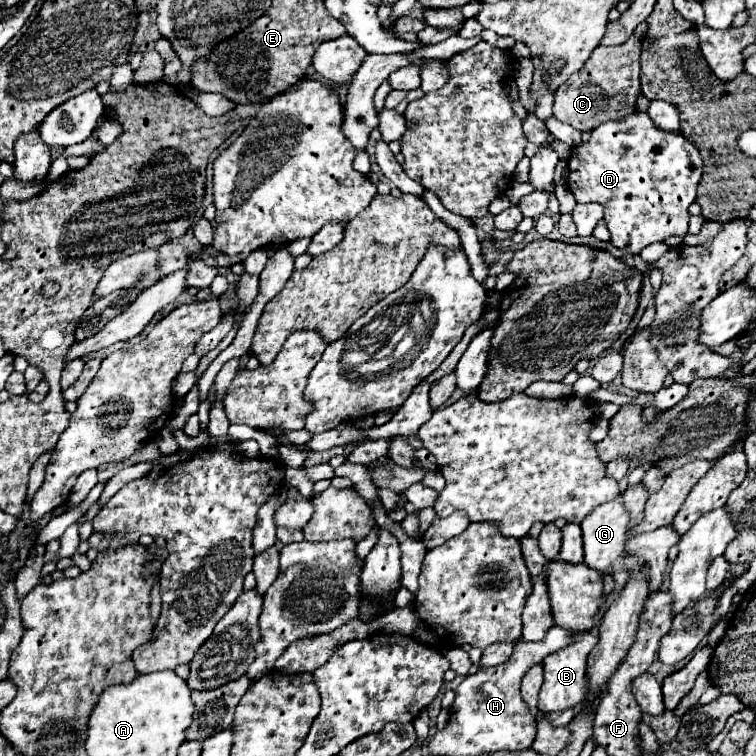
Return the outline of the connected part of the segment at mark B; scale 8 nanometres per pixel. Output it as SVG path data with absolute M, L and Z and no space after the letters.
M583 633L583 637L579 637L579 635L575 635L575 637L577 637L577 641L563 647L561 651L545 657L545 661L543 661L545 681L539 691L539 711L541 713L563 711L563 709L575 707L583 701L583 693L587 693L587 657L599 639L595 633Z

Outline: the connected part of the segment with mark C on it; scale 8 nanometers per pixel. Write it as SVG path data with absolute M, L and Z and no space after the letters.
M629 37L629 41L617 47L599 45L585 67L573 73L557 91L553 115L567 125L573 125L577 131L593 131L603 121L617 121L635 113L635 103L641 93L639 83L639 53L641 39Z

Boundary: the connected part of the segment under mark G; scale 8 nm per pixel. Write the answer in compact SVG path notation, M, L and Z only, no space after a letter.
M621 495L615 501L597 505L581 523L585 565L605 573L621 557L627 541L629 511Z

